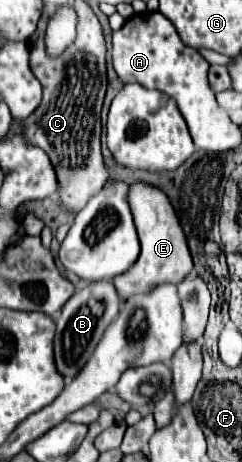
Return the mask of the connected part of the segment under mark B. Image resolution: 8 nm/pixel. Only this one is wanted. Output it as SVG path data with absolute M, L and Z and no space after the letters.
M92 281L84 289L76 291L68 303L60 309L60 317L56 319L56 337L54 337L54 357L56 367L64 377L76 377L80 369L86 365L88 357L94 353L104 329L114 321L120 313L120 297L112 281Z

